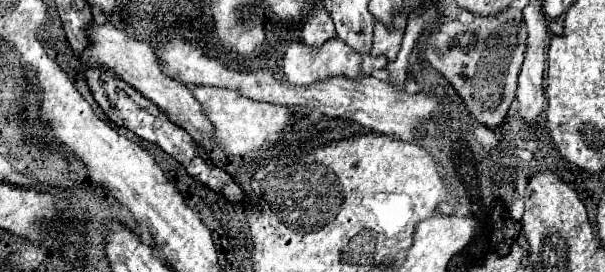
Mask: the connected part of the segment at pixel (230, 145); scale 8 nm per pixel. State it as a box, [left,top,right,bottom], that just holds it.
[193,86,293,156]

